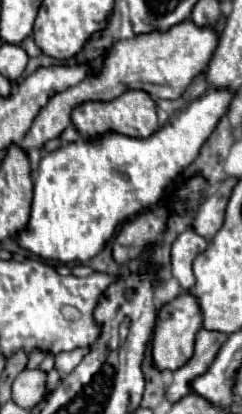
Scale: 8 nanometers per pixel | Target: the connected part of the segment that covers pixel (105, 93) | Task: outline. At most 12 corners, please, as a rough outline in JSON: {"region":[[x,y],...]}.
{"region":[[192,20],[116,42],[58,92],[20,146],[40,150],[88,100],[180,98],[218,34]]}

